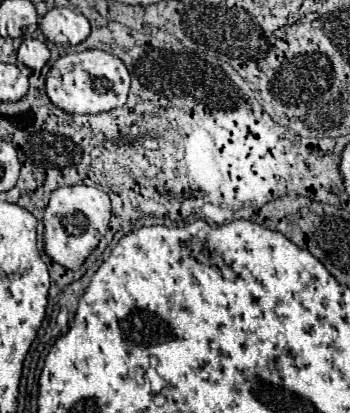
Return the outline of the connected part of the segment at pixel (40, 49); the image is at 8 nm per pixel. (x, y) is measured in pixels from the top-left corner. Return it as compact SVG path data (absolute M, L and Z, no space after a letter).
M24 38L18 48L18 62L28 66L30 70L42 70L42 66L48 62L50 50L44 42L34 38Z

